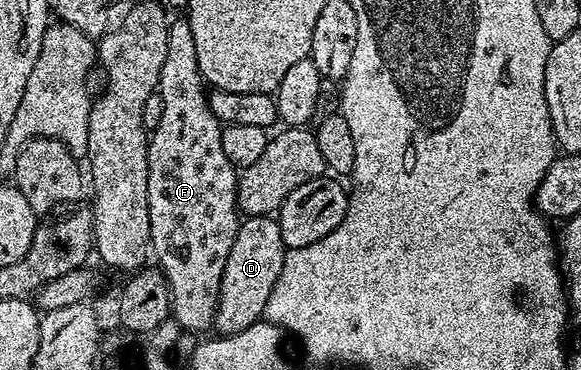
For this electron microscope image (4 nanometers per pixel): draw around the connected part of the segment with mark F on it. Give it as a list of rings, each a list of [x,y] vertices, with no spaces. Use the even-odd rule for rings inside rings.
[[[176,18],[169,24],[167,35],[167,49],[165,62],[162,65],[161,77],[158,92],[162,97],[162,119],[159,120],[156,129],[151,130],[148,138],[149,149],[149,213],[150,213],[150,241],[151,252],[156,255],[155,264],[161,273],[164,274],[168,290],[172,296],[172,308],[170,316],[177,321],[181,330],[192,333],[200,333],[203,329],[213,328],[212,320],[218,307],[218,295],[222,285],[222,271],[226,267],[226,255],[230,255],[230,247],[234,247],[234,235],[238,235],[238,227],[242,220],[242,214],[236,203],[236,183],[238,180],[237,166],[233,165],[230,159],[226,159],[226,151],[222,151],[222,126],[220,120],[214,115],[214,111],[208,102],[209,90],[206,82],[200,73],[195,50],[194,33],[190,29],[187,18]]]

